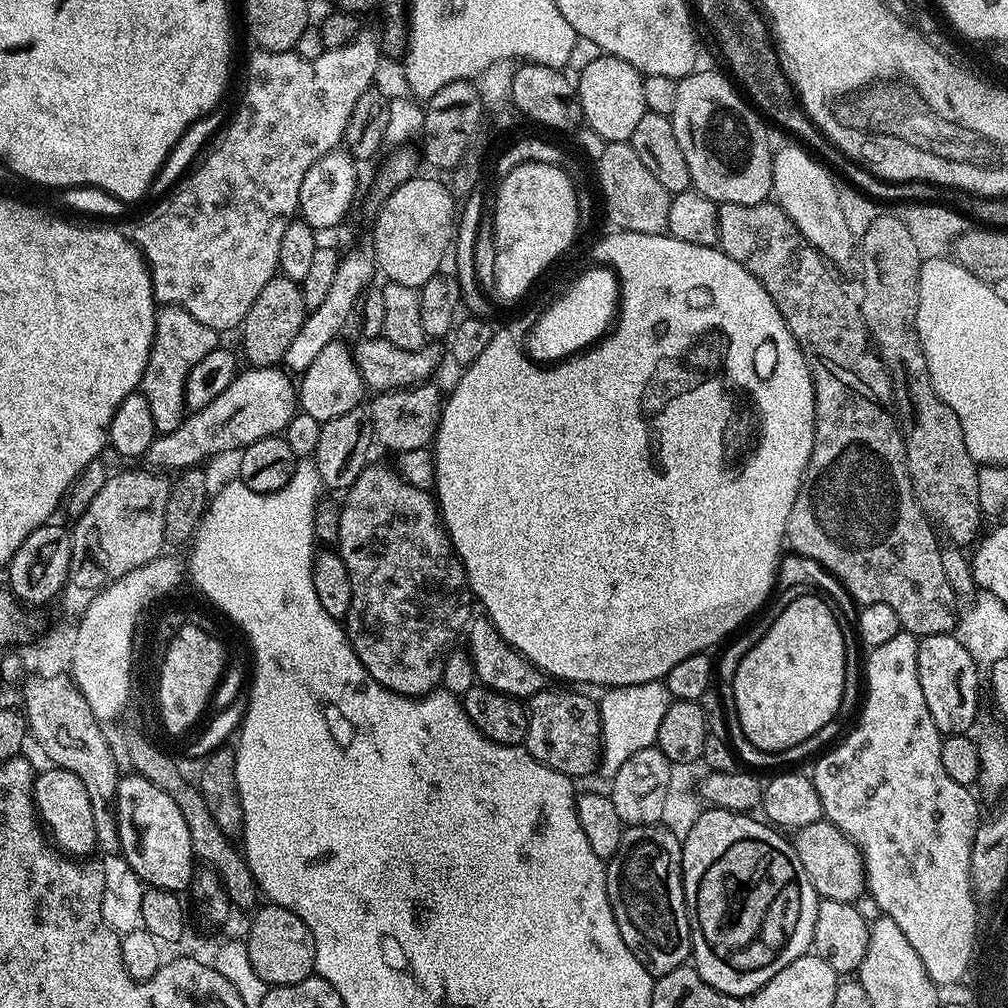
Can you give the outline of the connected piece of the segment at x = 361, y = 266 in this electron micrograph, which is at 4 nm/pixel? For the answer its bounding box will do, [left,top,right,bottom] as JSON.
[282,242,378,373]

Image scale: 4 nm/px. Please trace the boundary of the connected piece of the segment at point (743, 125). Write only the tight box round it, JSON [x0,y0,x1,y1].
[671,71,774,205]

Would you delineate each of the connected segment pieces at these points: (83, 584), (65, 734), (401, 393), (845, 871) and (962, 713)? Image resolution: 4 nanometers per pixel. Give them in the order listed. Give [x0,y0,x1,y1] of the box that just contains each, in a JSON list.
[[62,470,170,618],[22,675,122,855],[370,382,445,454],[791,820,865,904],[918,632,982,737]]

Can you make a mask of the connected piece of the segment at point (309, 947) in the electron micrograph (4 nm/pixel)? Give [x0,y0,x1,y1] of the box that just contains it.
[245,902,316,987]

